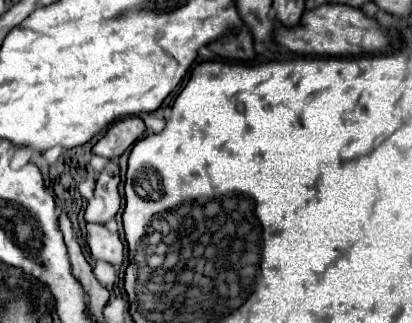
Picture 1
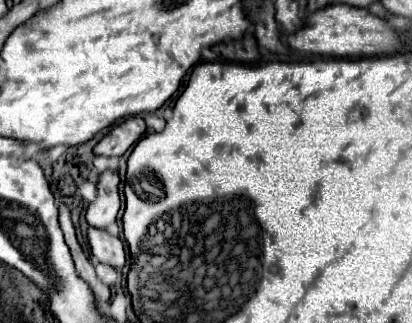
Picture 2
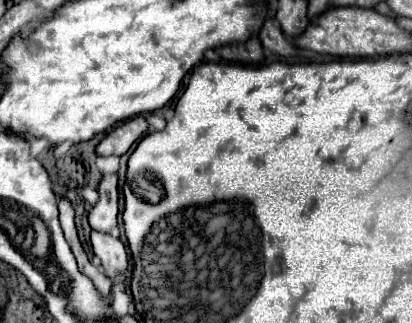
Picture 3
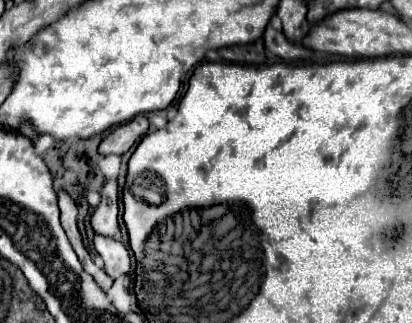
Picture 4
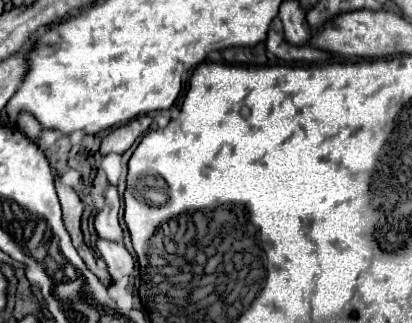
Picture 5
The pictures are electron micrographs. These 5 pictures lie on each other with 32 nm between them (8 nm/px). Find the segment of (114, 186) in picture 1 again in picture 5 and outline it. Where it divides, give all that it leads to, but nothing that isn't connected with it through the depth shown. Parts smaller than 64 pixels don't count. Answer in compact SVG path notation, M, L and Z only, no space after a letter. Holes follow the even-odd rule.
M110 186L106 190L106 208L102 212L98 212L94 226L96 232L102 240L112 240L112 242L122 242L122 226L118 222L118 210L120 210L120 198L114 186Z

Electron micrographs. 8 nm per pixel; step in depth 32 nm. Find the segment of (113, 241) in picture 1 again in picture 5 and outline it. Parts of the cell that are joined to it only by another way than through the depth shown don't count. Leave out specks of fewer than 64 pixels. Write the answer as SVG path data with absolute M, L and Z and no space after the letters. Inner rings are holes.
M98 240L96 246L98 246L100 256L106 260L108 272L110 272L112 278L120 280L120 278L130 278L134 274L134 270L136 270L134 258L122 244L108 242L108 240Z

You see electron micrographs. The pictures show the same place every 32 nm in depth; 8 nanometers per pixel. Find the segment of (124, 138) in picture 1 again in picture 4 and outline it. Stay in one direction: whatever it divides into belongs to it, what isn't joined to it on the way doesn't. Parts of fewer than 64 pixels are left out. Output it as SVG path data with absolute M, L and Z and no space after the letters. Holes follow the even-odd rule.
M142 114L136 116L134 120L118 126L118 128L114 128L114 130L102 140L98 152L100 152L102 156L106 156L106 154L124 154L128 148L132 148L132 144L134 144L140 136L144 136L144 134L148 132L148 126L150 126L150 122L148 122L146 116L142 116Z

